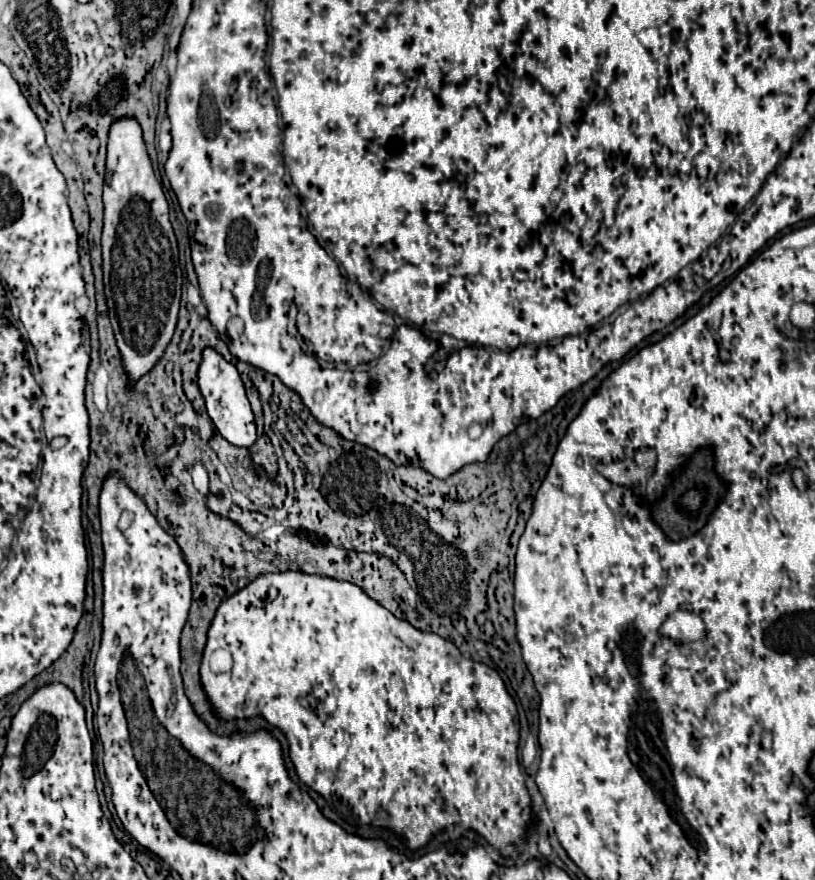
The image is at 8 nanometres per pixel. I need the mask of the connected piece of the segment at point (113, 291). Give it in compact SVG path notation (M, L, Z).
M117 119L113 121L113 127L109 127L103 203L105 203L105 219L103 219L101 247L103 247L103 283L105 283L109 319L115 329L117 345L123 357L123 367L129 373L131 381L137 381L139 377L143 377L147 371L155 367L155 363L161 359L165 347L173 337L177 313L179 313L181 283L183 283L177 239L169 221L169 205L159 181L155 179L143 143L143 131L137 119Z

